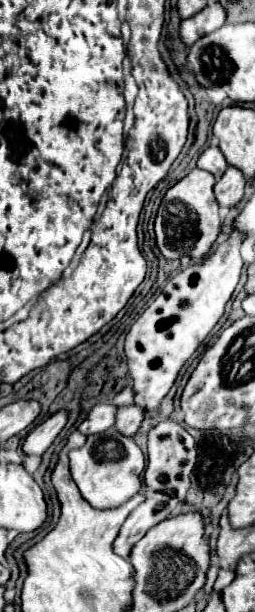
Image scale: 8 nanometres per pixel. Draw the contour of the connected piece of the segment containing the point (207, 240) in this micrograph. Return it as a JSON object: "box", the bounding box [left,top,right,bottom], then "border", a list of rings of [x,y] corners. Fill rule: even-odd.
{"box":[155,168,221,258],"border":[[[195,168],[173,188],[167,190],[155,218],[155,240],[165,258],[175,258],[183,254],[191,258],[203,258],[209,252],[221,228],[219,204],[215,200],[213,186],[213,174]]]}

